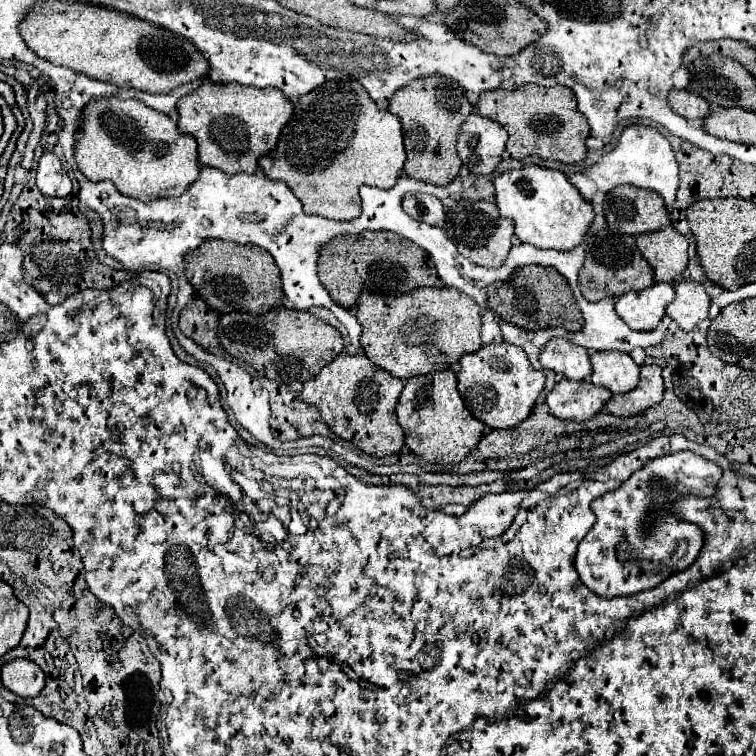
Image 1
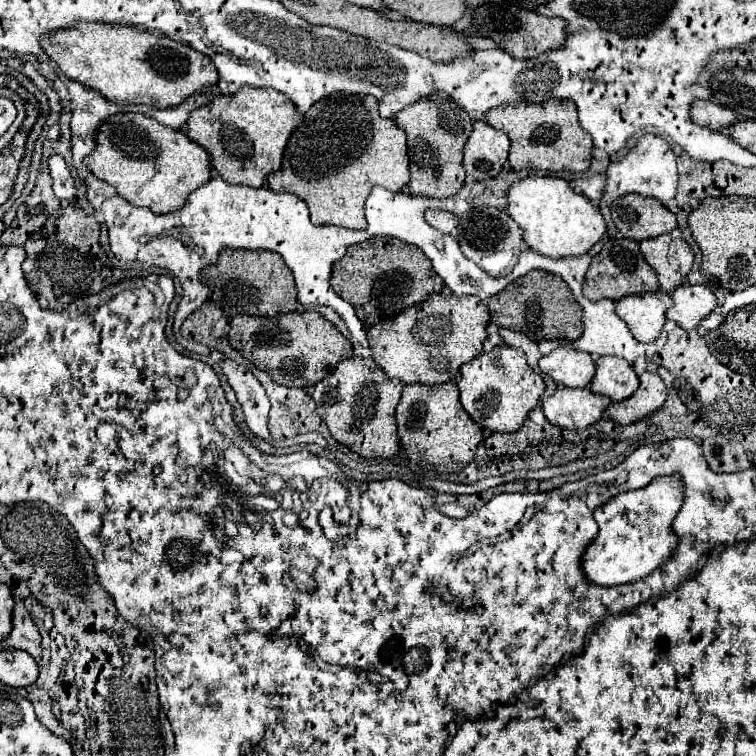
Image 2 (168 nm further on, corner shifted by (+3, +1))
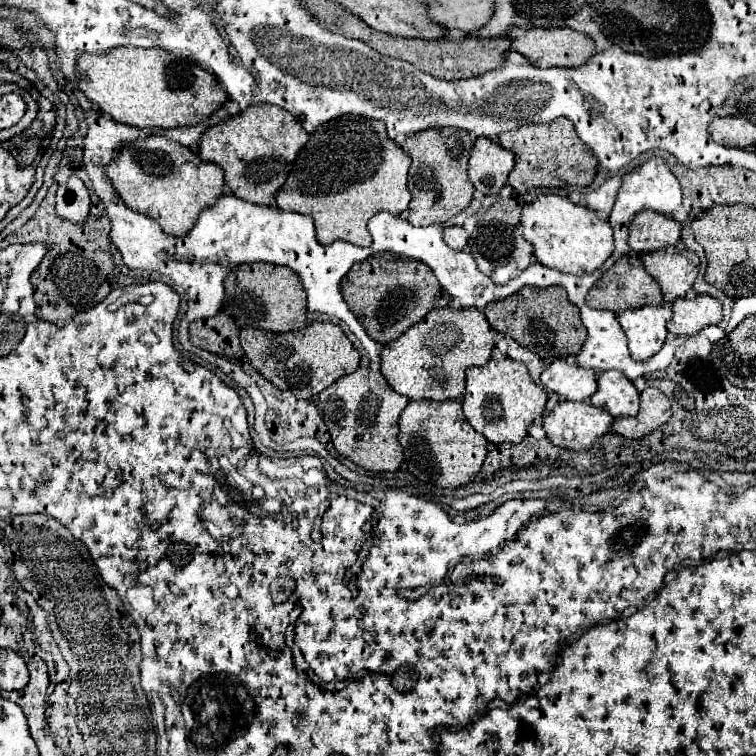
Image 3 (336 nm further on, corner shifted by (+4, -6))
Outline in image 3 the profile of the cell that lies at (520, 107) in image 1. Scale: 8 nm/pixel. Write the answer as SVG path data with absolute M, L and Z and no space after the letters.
M561 117L553 123L525 125L499 135L499 145L515 155L515 167L509 173L509 183L517 193L527 193L539 187L587 187L597 175L597 159L593 151L577 137L569 119Z

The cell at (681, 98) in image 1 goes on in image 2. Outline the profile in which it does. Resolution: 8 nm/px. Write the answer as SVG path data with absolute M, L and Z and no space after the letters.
M696 100L696 104L690 106L690 118L696 124L706 126L714 132L724 132L730 124L736 122L732 110L726 110L724 106L714 104L712 100Z

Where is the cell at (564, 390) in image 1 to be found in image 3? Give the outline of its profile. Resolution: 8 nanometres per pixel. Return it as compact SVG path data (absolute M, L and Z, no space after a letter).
M559 401L559 405L543 417L543 427L551 443L571 451L589 449L609 431L611 423L613 417L609 417L605 409L597 409L585 401Z

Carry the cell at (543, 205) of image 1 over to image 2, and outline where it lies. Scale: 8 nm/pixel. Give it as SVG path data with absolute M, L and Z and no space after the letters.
M528 176L508 188L506 212L524 230L524 242L538 254L550 258L580 256L588 252L606 232L606 222L596 206L576 194L566 180L554 176Z

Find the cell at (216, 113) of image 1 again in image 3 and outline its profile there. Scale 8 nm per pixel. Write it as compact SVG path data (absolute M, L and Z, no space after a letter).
M251 105L239 115L209 127L201 137L201 159L217 163L225 171L225 183L233 195L257 203L273 205L275 193L283 187L297 153L307 145L309 135L297 119L275 105Z

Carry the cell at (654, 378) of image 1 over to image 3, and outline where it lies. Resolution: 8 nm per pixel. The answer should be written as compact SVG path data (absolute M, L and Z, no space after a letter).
M647 387L641 393L641 409L635 417L619 417L613 421L611 431L627 439L641 439L667 423L671 417L669 399L655 387Z

